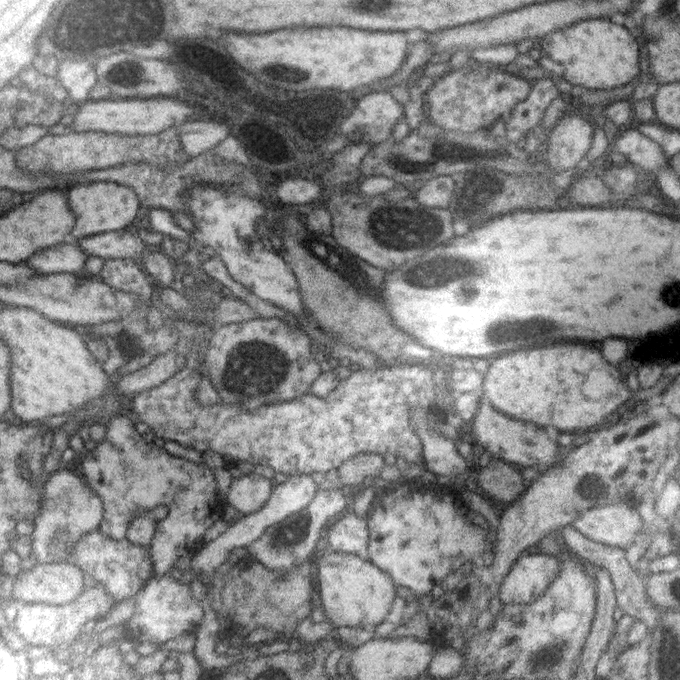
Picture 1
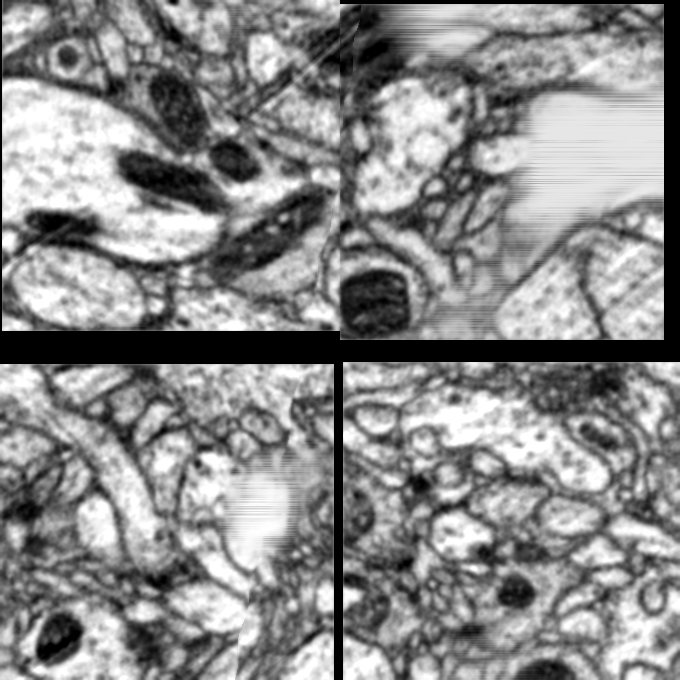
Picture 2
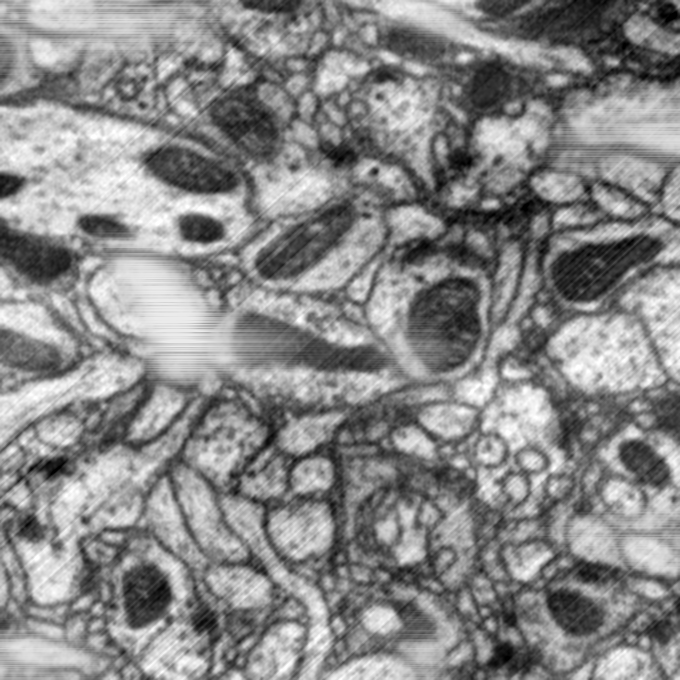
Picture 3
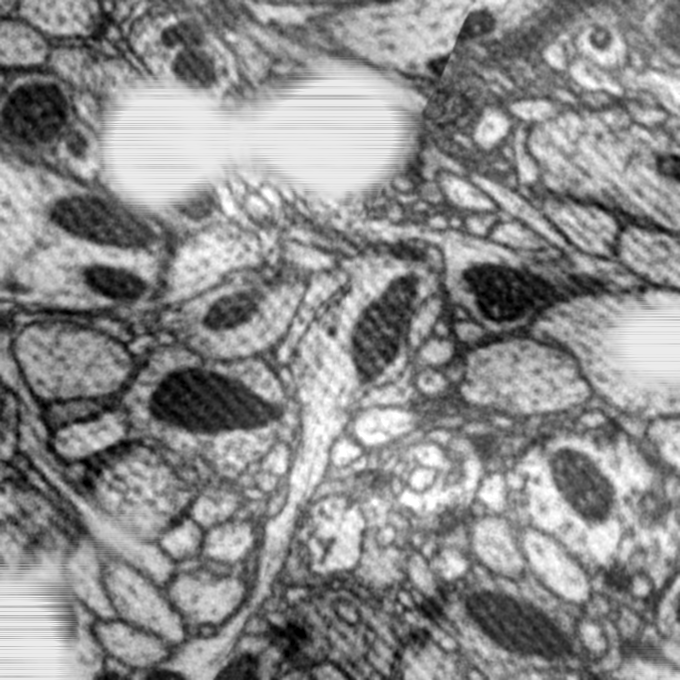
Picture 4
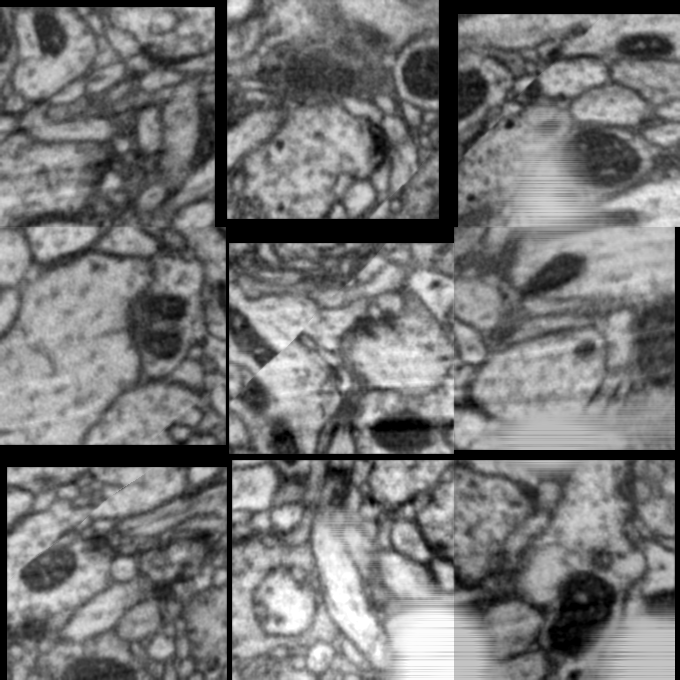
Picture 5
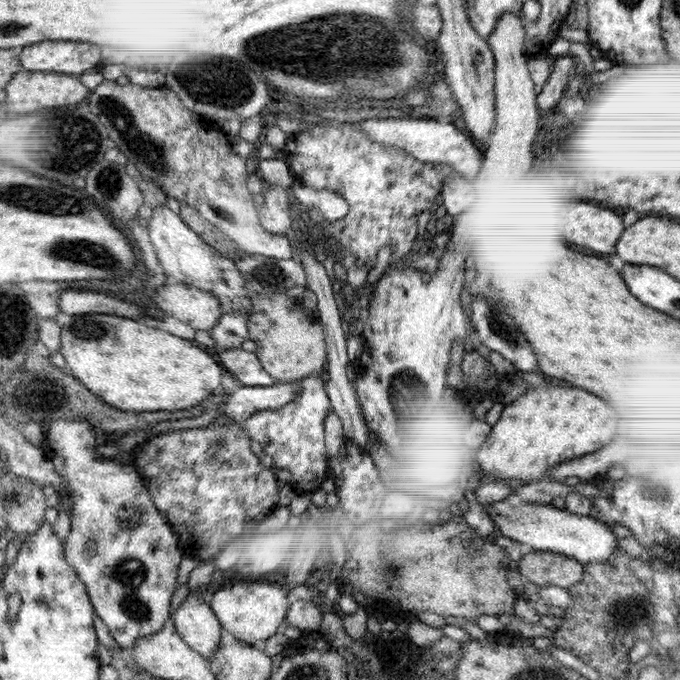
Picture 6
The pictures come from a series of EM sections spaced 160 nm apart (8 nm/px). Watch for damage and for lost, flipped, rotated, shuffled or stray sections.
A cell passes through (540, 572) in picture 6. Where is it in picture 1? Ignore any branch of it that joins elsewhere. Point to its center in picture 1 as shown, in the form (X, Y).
(60, 583)

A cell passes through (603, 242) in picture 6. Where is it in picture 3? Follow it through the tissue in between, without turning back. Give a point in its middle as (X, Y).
(641, 177)

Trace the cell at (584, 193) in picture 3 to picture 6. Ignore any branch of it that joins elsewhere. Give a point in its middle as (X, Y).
(459, 196)

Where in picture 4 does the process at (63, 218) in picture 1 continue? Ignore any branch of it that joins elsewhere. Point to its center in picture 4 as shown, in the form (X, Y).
(660, 259)

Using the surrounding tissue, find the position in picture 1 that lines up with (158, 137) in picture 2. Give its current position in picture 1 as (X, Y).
(495, 232)

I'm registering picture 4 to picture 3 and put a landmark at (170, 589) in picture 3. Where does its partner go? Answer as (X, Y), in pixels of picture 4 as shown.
(81, 641)

